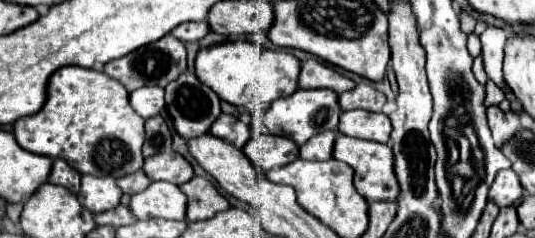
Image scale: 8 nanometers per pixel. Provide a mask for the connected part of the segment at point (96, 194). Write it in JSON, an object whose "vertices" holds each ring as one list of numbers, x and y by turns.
{"vertices":[[83,176,81,178,81,190,77,194,77,200,93,214,107,212,121,202,121,190,117,186,117,180,111,176,99,178,99,176]]}

